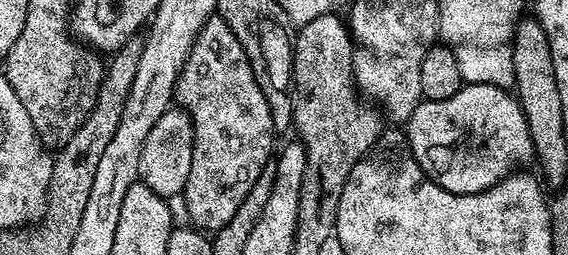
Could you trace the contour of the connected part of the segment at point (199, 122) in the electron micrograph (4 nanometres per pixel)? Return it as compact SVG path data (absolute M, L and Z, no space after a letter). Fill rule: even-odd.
M222 17L207 19L196 35L174 87L174 101L185 109L194 128L192 171L188 171L184 190L190 225L217 231L236 215L276 149L268 99L256 83L240 39L232 35L232 27Z

